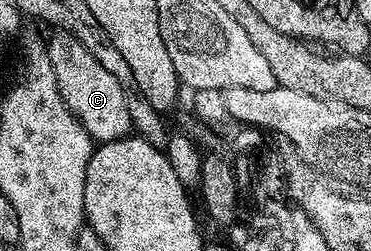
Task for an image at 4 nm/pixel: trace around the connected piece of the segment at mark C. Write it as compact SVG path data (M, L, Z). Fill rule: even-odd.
M62 31L56 35L48 37L47 47L63 102L94 142L106 144L112 140L124 140L134 131L124 86L109 71L103 70L76 38Z

